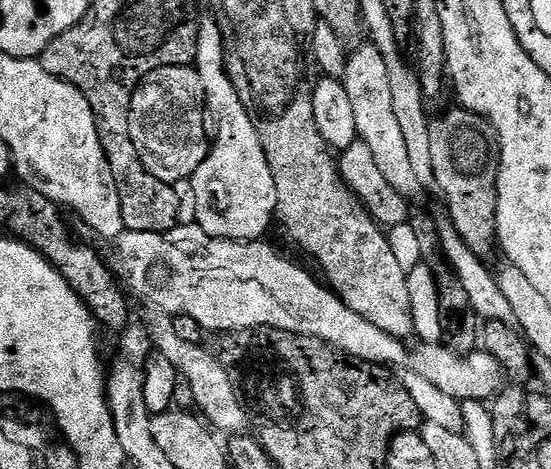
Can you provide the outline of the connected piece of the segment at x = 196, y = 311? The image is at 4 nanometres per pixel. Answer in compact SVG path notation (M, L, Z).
M196 223L179 224L168 232L124 231L117 241L119 247L117 276L134 299L136 296L137 299L152 304L155 307L152 309L156 313L172 318L176 316L194 318L195 321L201 322L201 326L208 333L226 334L246 328L276 328L317 338L370 364L421 374L421 378L426 378L432 386L437 386L437 390L449 394L449 398L460 402L465 400L490 402L503 391L505 387L503 367L497 362L497 358L493 358L493 354L476 350L467 356L458 356L452 350L445 348L442 343L420 343L419 348L410 352L404 341L385 334L385 330L377 330L377 326L365 322L361 314L353 314L353 310L349 310L349 306L345 306L345 302L334 292L318 279L315 281L305 269L298 268L291 260L286 260L273 245L267 243L263 240L244 242L213 238L205 234L205 230L201 230Z

